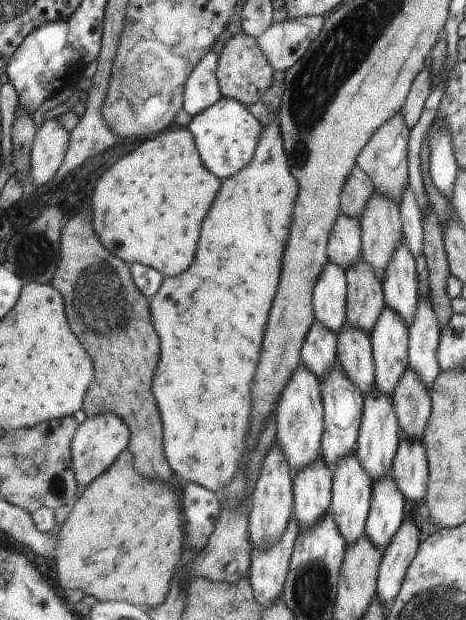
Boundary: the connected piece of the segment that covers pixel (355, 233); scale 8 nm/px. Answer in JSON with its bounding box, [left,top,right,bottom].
[327,212,362,269]

